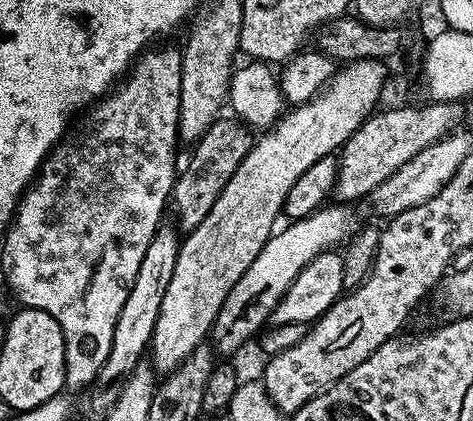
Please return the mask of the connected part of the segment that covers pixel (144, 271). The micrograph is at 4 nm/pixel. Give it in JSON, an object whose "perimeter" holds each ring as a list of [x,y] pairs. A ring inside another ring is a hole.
{"perimeter":[[[168,224],[158,226],[151,244],[147,244],[147,252],[143,252],[143,264],[139,264],[135,284],[131,284],[131,292],[127,292],[127,304],[123,304],[123,312],[119,312],[119,320],[115,320],[115,336],[111,336],[111,352],[107,352],[107,360],[97,373],[98,383],[117,381],[120,383],[128,378],[148,349],[149,341],[153,338],[155,320],[159,320],[159,307],[163,305],[163,292],[167,292],[167,284],[171,284],[171,276],[175,273],[175,260],[181,251],[182,239],[178,231],[170,226]]]}

